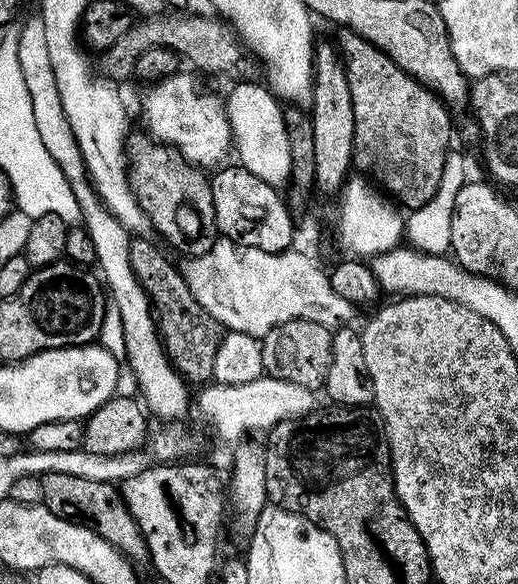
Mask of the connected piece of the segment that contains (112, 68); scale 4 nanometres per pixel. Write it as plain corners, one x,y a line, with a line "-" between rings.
158,16
152,20
142,21
142,26
134,25
125,34
122,34
115,44
102,51
99,56
101,72
107,76
116,76
118,79
127,75
131,76
134,73
134,63
139,54
148,49
166,47
182,59
190,58
199,69
206,70
209,74
229,70
240,60
243,46
236,30
228,22
218,20
216,17
213,17
214,19
165,17

